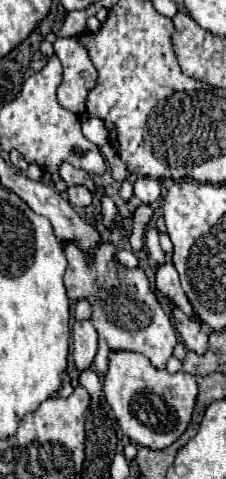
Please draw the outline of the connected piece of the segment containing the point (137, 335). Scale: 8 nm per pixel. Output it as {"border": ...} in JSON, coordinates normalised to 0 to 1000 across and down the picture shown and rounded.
{"border":[[[447,507],[420,520],[412,553],[385,553],[376,532],[332,511],[288,511],[296,566],[288,599],[305,624],[385,624],[412,637],[403,670],[438,695],[438,733],[420,741],[420,775],[473,775],[473,737],[482,729],[562,729],[642,741],[686,766],[730,766],[739,749],[783,720],[783,695],[748,658],[704,637],[695,620],[659,599],[650,574],[606,562],[553,562],[509,549],[518,516]]]}

